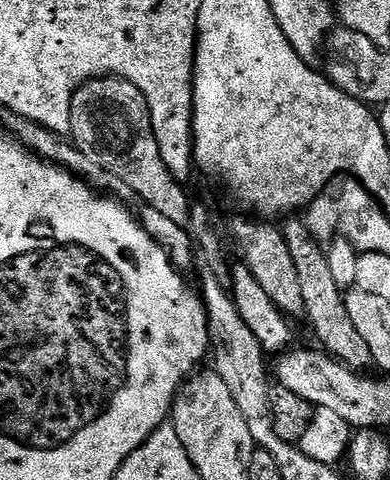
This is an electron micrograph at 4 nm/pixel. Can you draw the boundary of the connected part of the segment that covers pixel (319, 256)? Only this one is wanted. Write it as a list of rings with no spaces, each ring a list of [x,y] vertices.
[[[286,218],[283,230],[285,244],[291,251],[291,258],[295,261],[295,273],[299,273],[299,285],[303,289],[304,318],[309,319],[310,325],[313,326],[314,337],[322,343],[318,344],[338,363],[344,363],[346,367],[358,373],[368,372],[368,367],[374,366],[371,349],[367,349],[363,337],[355,330],[355,325],[347,313],[345,295],[331,277],[328,257],[322,245],[320,247],[317,244],[320,242],[309,232],[309,226],[305,223],[304,218]]]

